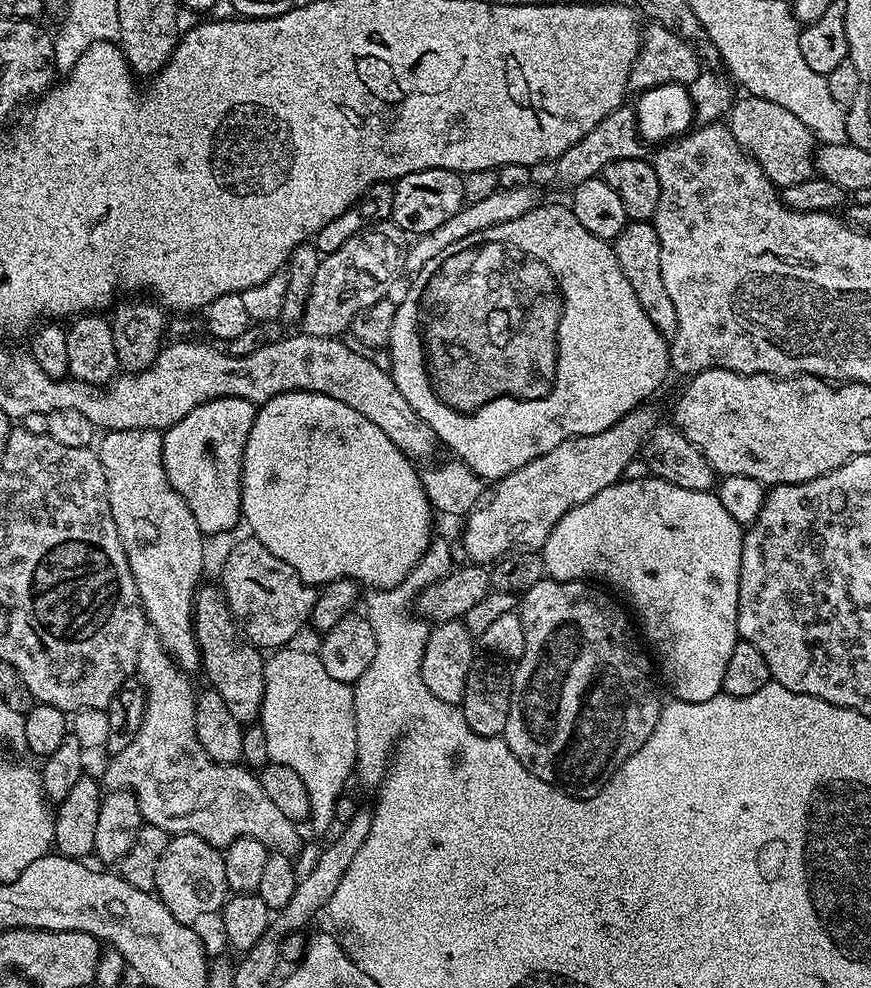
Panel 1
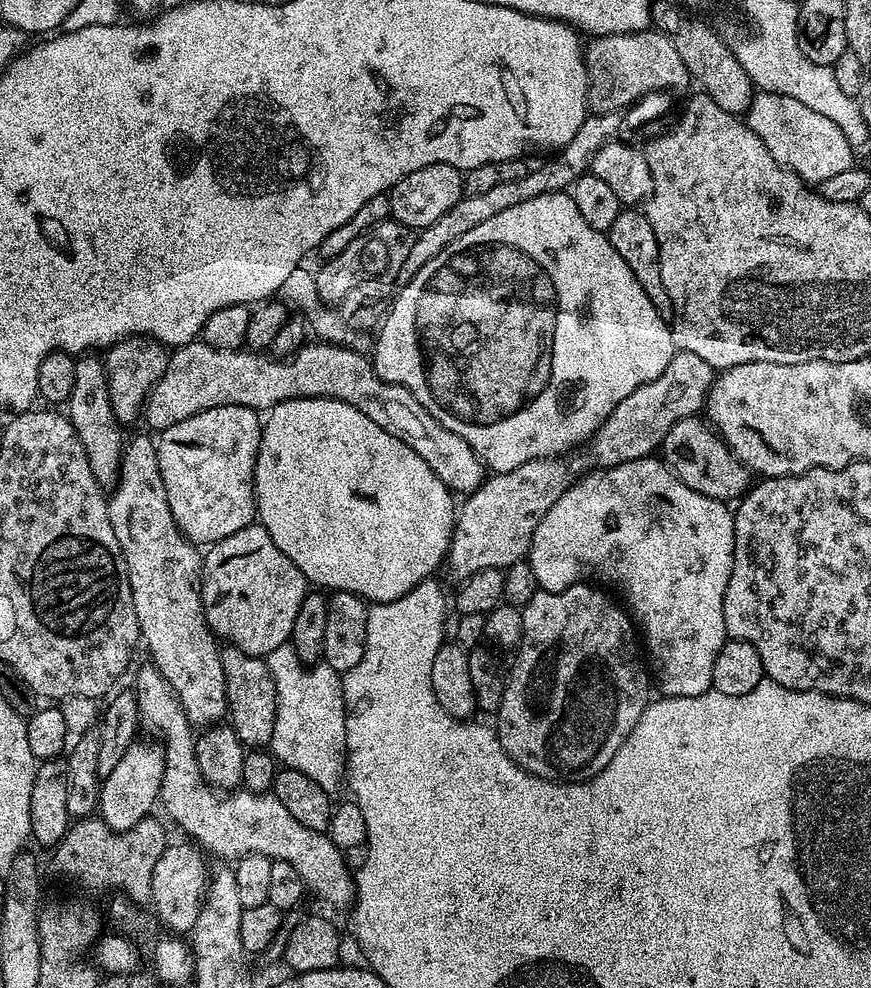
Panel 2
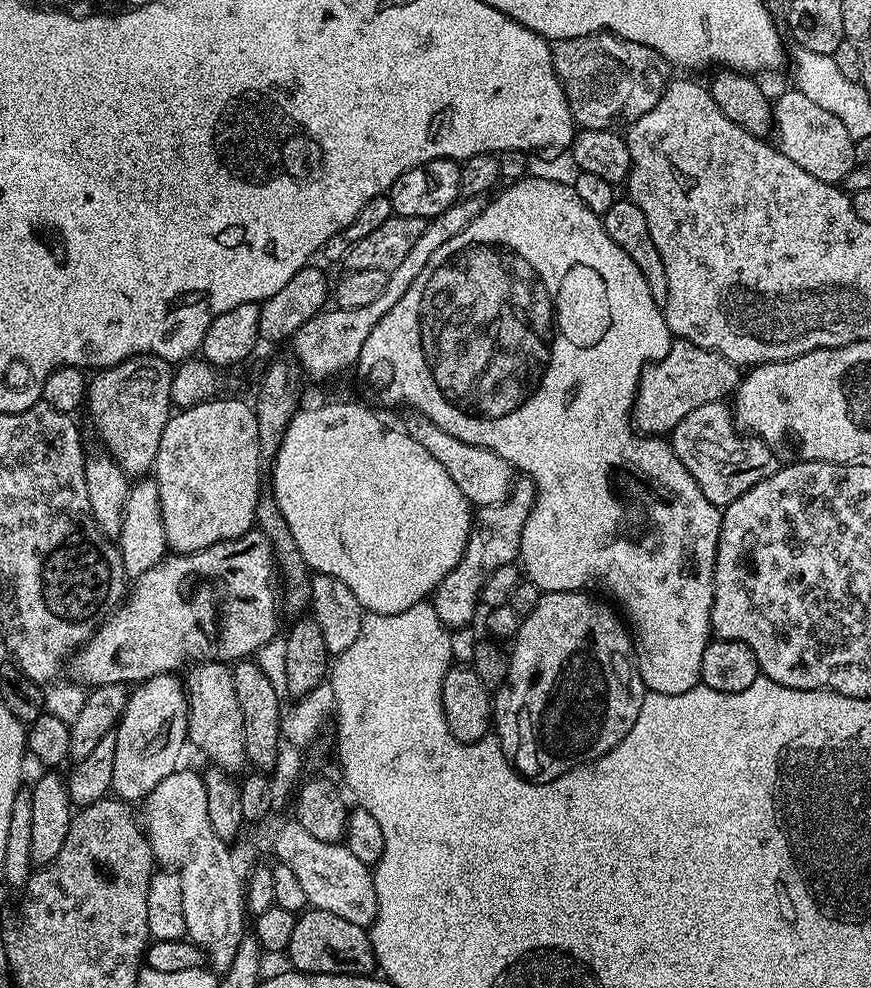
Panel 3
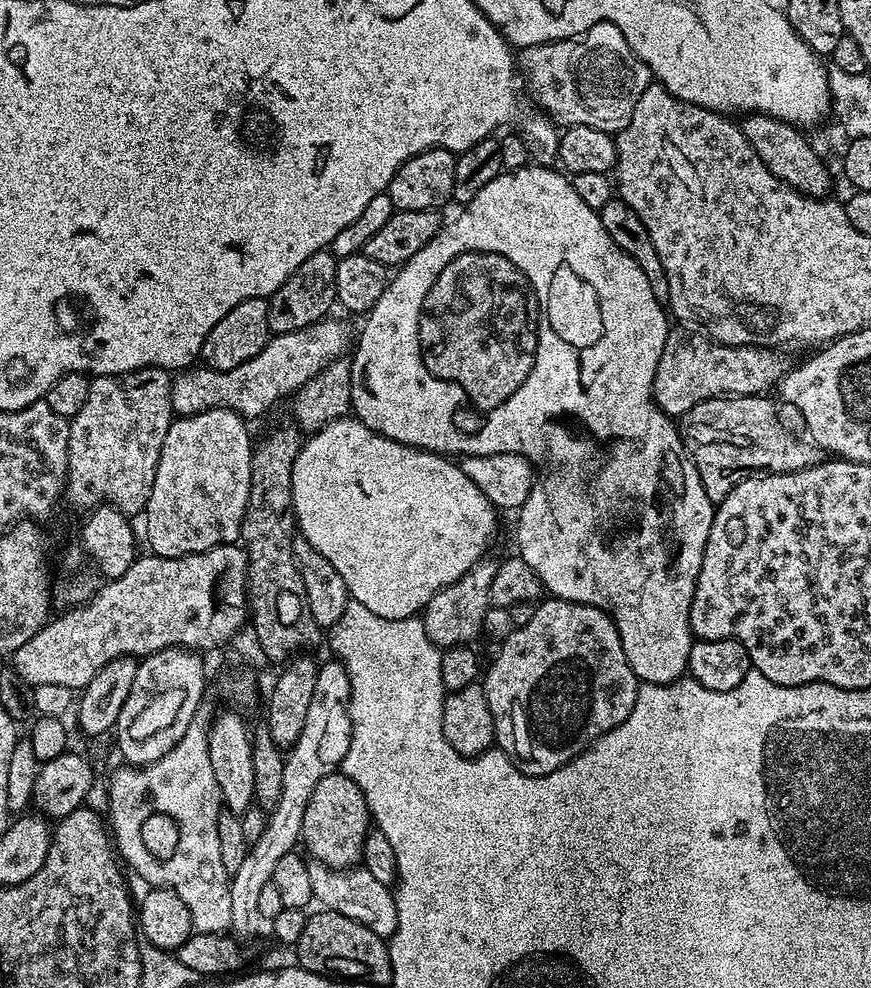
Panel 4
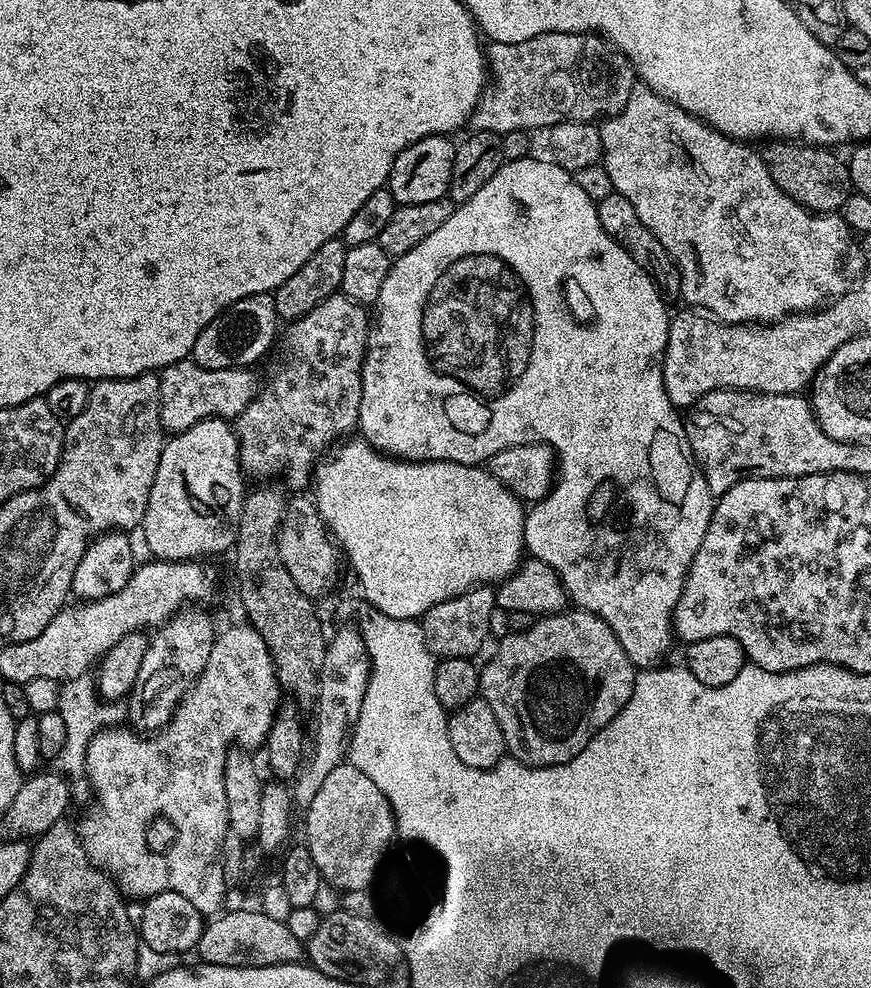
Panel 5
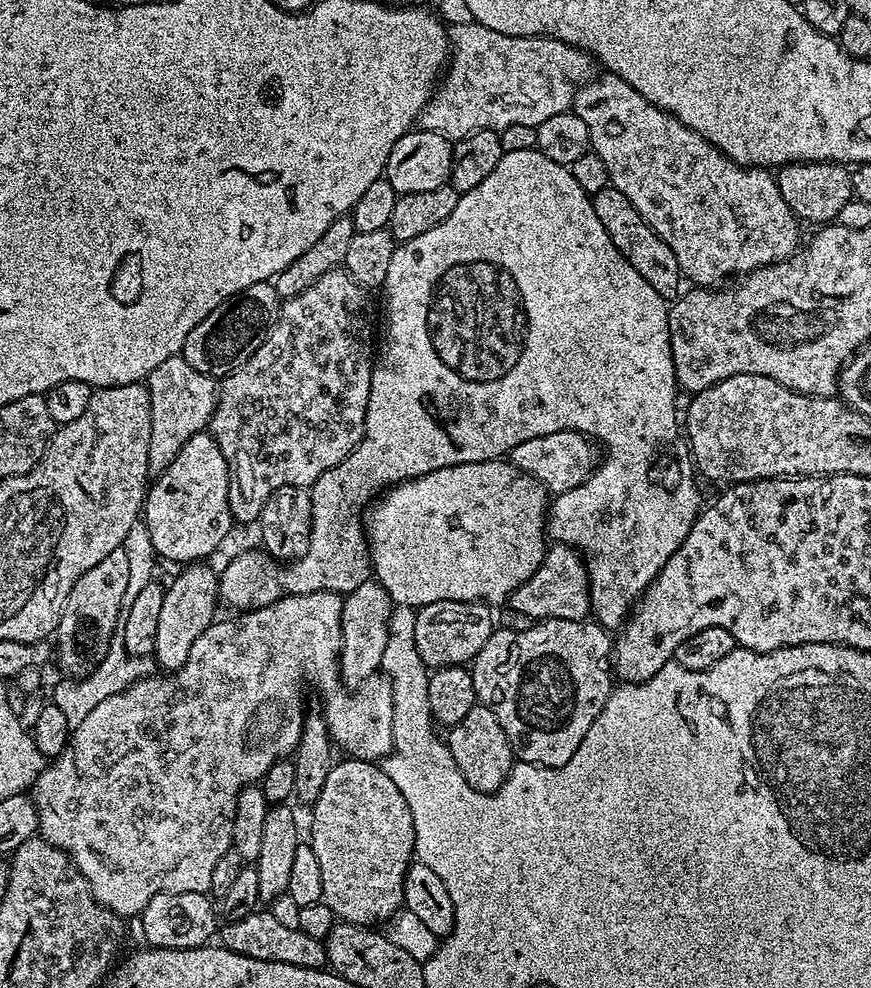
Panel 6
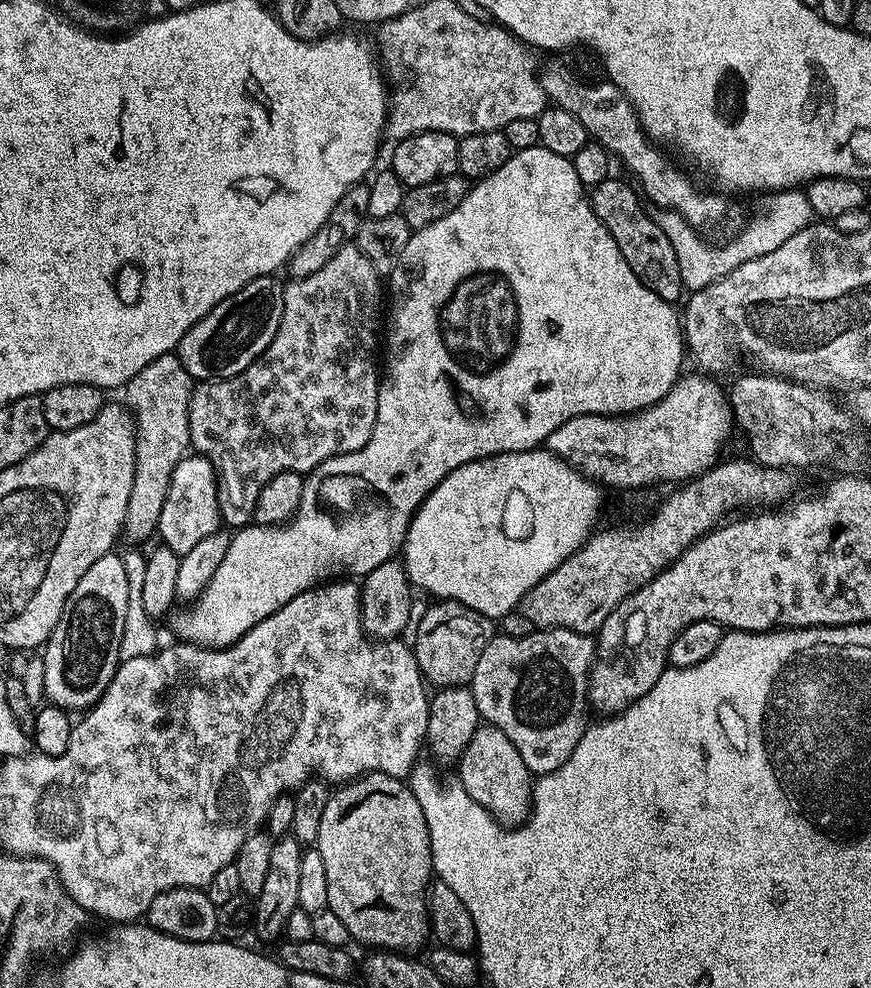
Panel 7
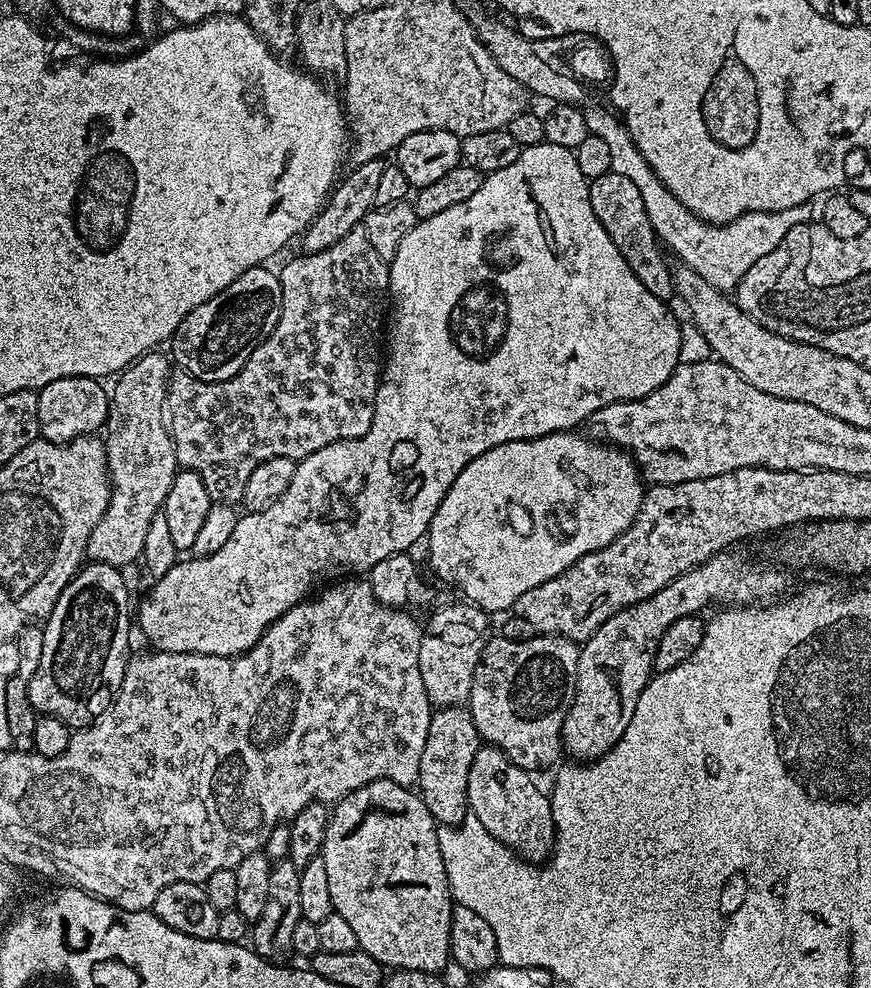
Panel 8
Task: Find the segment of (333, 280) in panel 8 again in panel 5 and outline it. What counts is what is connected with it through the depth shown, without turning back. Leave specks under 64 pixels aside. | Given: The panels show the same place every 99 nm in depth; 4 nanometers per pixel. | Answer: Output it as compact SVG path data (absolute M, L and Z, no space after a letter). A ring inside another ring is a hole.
M333 294L314 306L305 316L291 321L285 327L288 328L285 332L283 329L282 344L284 340L288 347L288 364L282 365L269 378L268 385L265 388L263 385L257 391L256 397L234 421L236 441L240 447L240 466L245 477L257 476L257 481L264 482L284 472L289 489L307 489L304 487L307 484L309 487L310 477L321 457L337 442L357 431L362 402L362 366L370 327L369 313L367 316L364 312L367 312L365 305L343 294Z

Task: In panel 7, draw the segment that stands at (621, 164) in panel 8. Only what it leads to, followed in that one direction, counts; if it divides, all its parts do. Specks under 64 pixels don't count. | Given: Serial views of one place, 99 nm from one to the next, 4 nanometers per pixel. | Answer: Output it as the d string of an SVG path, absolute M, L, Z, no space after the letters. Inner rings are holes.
M784 189L780 192L767 193L764 197L764 210L756 215L732 240L727 244L713 247L708 244L703 236L692 224L686 222L676 211L659 209L653 220L666 234L670 246L677 255L679 274L682 276L683 284L687 291L693 292L712 285L719 278L730 274L743 262L760 258L763 254L773 253L782 246L786 239L793 237L798 230L807 228L813 221L814 210L810 206L809 198L801 189Z

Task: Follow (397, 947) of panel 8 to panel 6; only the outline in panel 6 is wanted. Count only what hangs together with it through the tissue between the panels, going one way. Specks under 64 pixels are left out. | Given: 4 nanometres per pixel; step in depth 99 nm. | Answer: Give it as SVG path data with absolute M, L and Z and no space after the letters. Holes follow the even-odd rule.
M355 758L337 759L332 765L330 774L326 776L326 786L322 786L322 794L311 805L312 812L312 837L310 843L315 856L318 857L318 866L322 866L322 903L330 906L330 910L336 915L337 921L345 924L363 924L365 926L376 926L378 922L387 922L401 911L404 903L404 879L408 876L408 866L413 863L416 851L416 831L414 830L414 818L410 814L410 806L406 804L406 798L402 798L402 790L390 782L383 767L379 763L370 760L357 760Z

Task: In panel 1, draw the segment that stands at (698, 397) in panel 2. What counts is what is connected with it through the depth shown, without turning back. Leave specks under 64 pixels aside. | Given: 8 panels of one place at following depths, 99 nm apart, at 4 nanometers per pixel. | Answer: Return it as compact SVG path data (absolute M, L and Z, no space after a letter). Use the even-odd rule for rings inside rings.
M641 406L627 412L614 426L593 436L571 436L554 450L495 481L492 497L490 492L463 521L464 552L472 559L469 561L488 566L509 552L543 549L546 538L566 513L617 483L632 459L641 455L644 441L658 424L655 414L646 409Z

